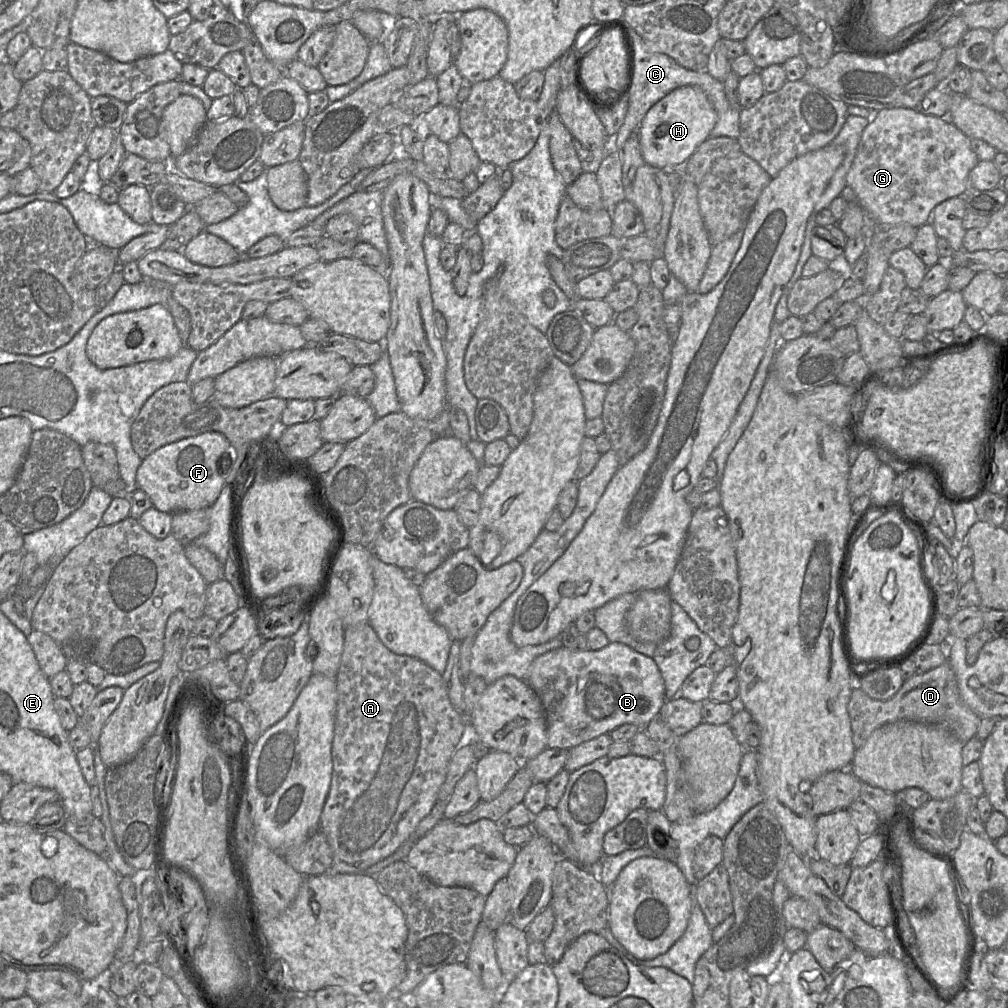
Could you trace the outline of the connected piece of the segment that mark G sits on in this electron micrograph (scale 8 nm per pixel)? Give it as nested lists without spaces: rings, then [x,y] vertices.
[[[886,107],[876,111],[864,129],[853,163],[846,176],[846,184],[855,192],[859,205],[866,212],[870,220],[880,227],[889,227],[898,224],[909,224],[921,227],[930,222],[932,210],[941,202],[958,196],[963,196],[969,189],[969,173],[979,162],[979,158],[970,146],[970,138],[959,130],[947,117],[922,114],[916,109],[904,107]]]

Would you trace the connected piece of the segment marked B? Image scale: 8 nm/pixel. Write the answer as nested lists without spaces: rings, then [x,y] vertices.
[[[619,642],[600,650],[561,647],[546,652],[531,663],[525,681],[542,703],[547,747],[555,749],[571,749],[624,724],[645,729],[667,701],[655,661]]]

